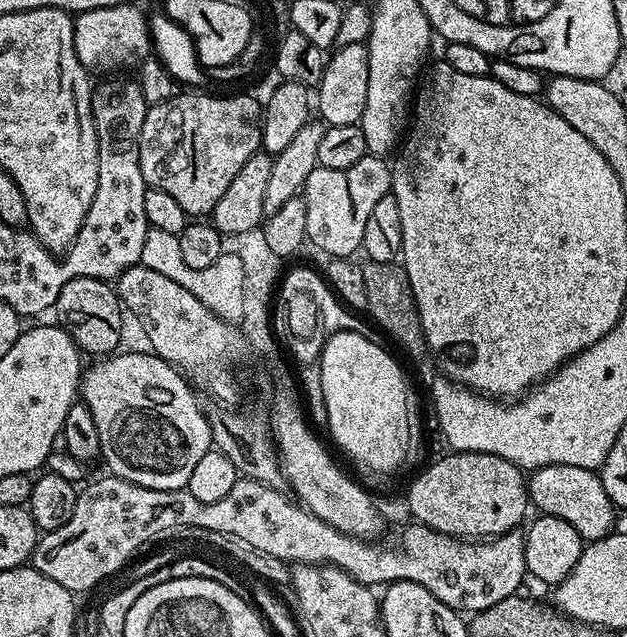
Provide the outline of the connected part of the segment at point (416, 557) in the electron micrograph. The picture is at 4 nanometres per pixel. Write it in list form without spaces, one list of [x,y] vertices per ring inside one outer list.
[[[103,475],[97,481],[92,481],[89,483],[85,489],[81,488],[76,494],[76,506],[74,511],[70,515],[70,519],[66,519],[66,523],[62,523],[62,527],[57,529],[47,530],[37,540],[34,551],[32,552],[30,558],[31,568],[37,569],[42,575],[46,575],[50,579],[54,579],[54,583],[58,583],[62,587],[66,587],[73,595],[80,595],[84,593],[87,589],[92,589],[96,584],[99,583],[103,577],[108,577],[111,573],[116,573],[136,552],[143,550],[148,544],[150,535],[153,535],[156,531],[165,530],[166,527],[196,527],[205,528],[206,531],[220,532],[221,535],[233,538],[239,542],[243,542],[249,549],[256,550],[257,553],[263,555],[265,558],[277,557],[280,561],[292,561],[291,563],[301,563],[303,565],[334,565],[337,569],[346,571],[350,574],[355,581],[361,581],[363,585],[369,587],[375,586],[375,581],[384,581],[383,583],[391,582],[393,579],[407,578],[410,581],[416,581],[419,585],[426,586],[434,596],[437,597],[442,603],[446,603],[452,609],[459,611],[464,615],[471,615],[474,613],[481,613],[486,607],[492,607],[494,603],[500,603],[502,599],[507,597],[517,596],[520,584],[523,583],[524,577],[526,578],[526,555],[524,554],[524,533],[520,531],[513,531],[510,533],[501,533],[499,537],[494,537],[491,539],[476,539],[469,543],[467,540],[461,539],[459,537],[451,537],[445,533],[439,533],[434,531],[430,527],[421,525],[419,523],[411,523],[400,533],[400,549],[404,552],[404,557],[400,553],[387,553],[380,545],[375,545],[372,539],[365,539],[360,535],[353,535],[351,533],[344,533],[341,529],[336,529],[330,523],[323,521],[318,517],[318,515],[311,512],[311,510],[304,508],[303,505],[297,503],[287,492],[279,493],[279,488],[276,485],[265,485],[262,481],[257,481],[255,479],[238,479],[234,483],[234,487],[230,487],[230,491],[226,491],[226,495],[222,495],[222,499],[217,501],[202,501],[200,498],[196,497],[187,488],[183,489],[151,489],[150,487],[144,487],[142,485],[135,485],[134,483],[127,481],[122,477],[114,477],[111,475]]]

